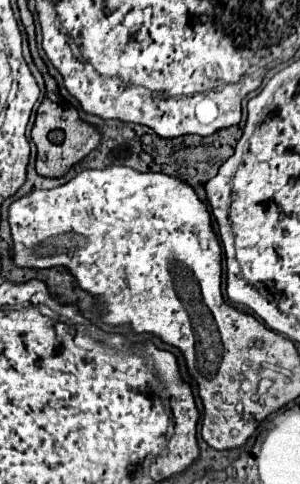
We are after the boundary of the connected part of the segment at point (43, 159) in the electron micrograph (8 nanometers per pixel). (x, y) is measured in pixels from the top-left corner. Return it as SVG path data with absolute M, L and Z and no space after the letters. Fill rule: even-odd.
M48 97L38 109L36 123L30 135L36 145L36 173L42 177L62 177L74 163L84 159L100 143L100 135L96 133L96 129L80 121L78 111L72 105L64 101L54 103Z

